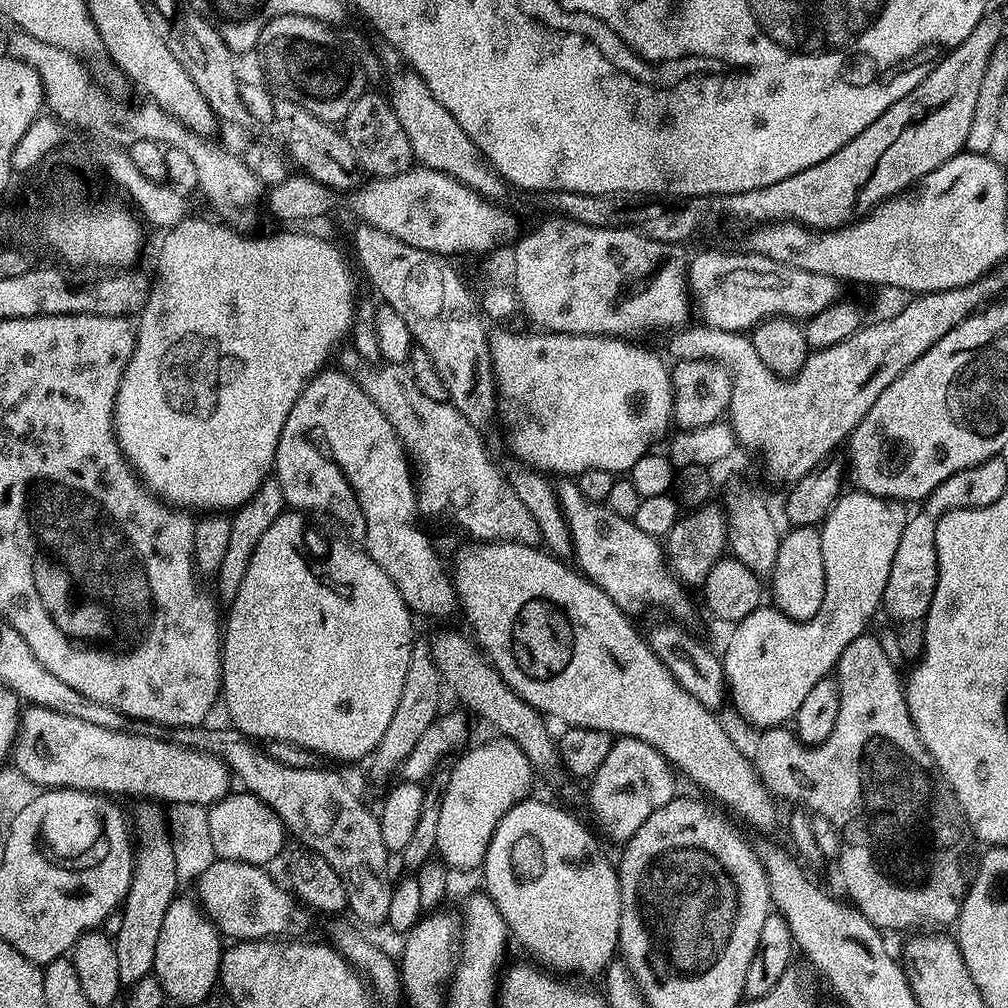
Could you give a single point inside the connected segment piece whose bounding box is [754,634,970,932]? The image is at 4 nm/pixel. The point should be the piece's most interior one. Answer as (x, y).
(903, 835)

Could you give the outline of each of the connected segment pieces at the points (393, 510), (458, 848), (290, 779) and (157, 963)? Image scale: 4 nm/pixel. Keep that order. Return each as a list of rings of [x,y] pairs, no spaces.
[[[343,370],[328,371],[317,372],[308,381],[298,402],[294,402],[278,438],[274,479],[280,483],[285,505],[305,514],[325,512],[333,516],[353,536],[351,539],[360,551],[386,570],[390,582],[398,586],[409,612],[417,617],[455,613],[458,608],[456,587],[452,585],[449,569],[446,564],[444,568],[443,562],[436,557],[436,548],[428,541],[420,525],[422,513],[420,503],[416,501],[418,488],[404,445],[396,436],[394,426],[386,422],[386,414],[374,406],[356,380],[351,380]]]
[[[505,738],[495,739],[490,741],[489,744],[480,744],[477,748],[469,747],[463,753],[465,756],[453,766],[452,773],[448,776],[448,785],[442,788],[440,813],[438,814],[438,842],[436,843],[436,852],[438,853],[439,859],[449,869],[479,869],[486,858],[488,843],[500,819],[519,800],[525,799],[531,793],[528,791],[532,788],[534,773],[526,754],[512,740]]]
[[[234,726],[228,728],[171,729],[173,744],[209,752],[228,765],[231,775],[241,780],[243,791],[256,796],[284,823],[285,829],[301,840],[309,852],[316,852],[342,877],[347,892],[347,909],[361,925],[383,925],[390,912],[392,880],[388,878],[390,853],[382,841],[379,817],[354,794],[345,780],[330,770],[315,767],[291,769],[267,755],[259,743],[253,742]]]
[[[178,894],[170,902],[170,910],[166,910],[166,919],[158,933],[152,967],[165,997],[176,1004],[202,1003],[211,994],[212,987],[217,987],[220,978],[222,937],[204,909],[191,895],[188,896]]]

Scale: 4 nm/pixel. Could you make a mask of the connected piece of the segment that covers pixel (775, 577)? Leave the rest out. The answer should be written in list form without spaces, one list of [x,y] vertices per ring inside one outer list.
[[[793,527],[785,531],[778,546],[778,562],[770,574],[772,596],[775,607],[792,620],[813,619],[822,605],[823,590],[826,586],[826,573],[822,560],[821,529]]]

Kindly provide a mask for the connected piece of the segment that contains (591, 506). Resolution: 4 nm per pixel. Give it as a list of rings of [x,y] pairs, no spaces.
[[[560,478],[554,485],[572,531],[575,567],[593,580],[619,608],[661,608],[672,615],[669,617],[684,622],[692,612],[692,604],[684,593],[687,592],[685,585],[676,579],[666,559],[661,541],[638,530],[633,520],[614,514],[614,510],[604,504],[587,500],[575,479]]]

